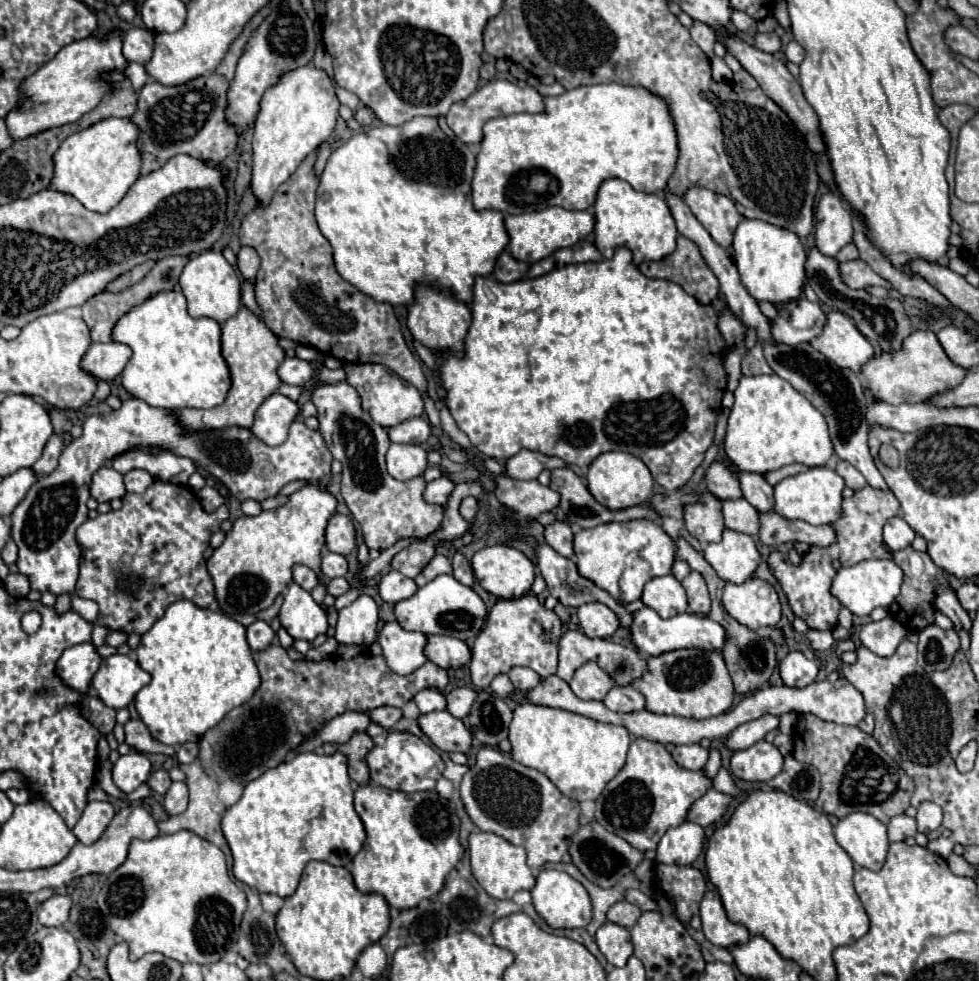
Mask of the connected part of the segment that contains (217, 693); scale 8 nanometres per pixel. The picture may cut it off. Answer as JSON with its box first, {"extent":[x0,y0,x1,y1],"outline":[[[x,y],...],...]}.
{"extent":[135,600,261,746],"outline":[[[189,600],[171,604],[165,616],[141,636],[141,644],[135,652],[139,666],[151,674],[151,682],[143,686],[135,698],[135,708],[151,734],[163,744],[179,746],[183,742],[197,742],[201,734],[217,726],[231,708],[247,702],[261,684],[259,670],[253,664],[251,648],[245,638],[245,626],[221,612],[199,608]]]}

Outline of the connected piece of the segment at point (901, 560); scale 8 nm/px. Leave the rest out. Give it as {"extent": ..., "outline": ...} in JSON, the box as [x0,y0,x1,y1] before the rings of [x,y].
{"extent":[889,546,949,630],"outline":[[[911,546],[905,550],[897,550],[893,552],[893,560],[895,564],[903,570],[903,584],[901,584],[901,592],[899,596],[889,604],[889,614],[901,622],[907,630],[923,630],[931,624],[935,624],[935,596],[937,596],[937,588],[949,588],[949,580],[945,578],[943,570],[937,568],[933,564],[933,560],[929,558],[927,552],[917,552]]]}

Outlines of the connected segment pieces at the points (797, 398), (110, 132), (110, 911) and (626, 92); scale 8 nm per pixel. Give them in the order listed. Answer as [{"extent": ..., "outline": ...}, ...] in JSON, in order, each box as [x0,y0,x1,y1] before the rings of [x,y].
[{"extent":[723,374,835,474],"outline":[[[777,374],[741,376],[723,448],[731,464],[741,472],[755,474],[767,474],[787,464],[803,464],[809,468],[825,466],[835,454],[825,416],[793,386],[789,386],[789,382],[777,378]]]},{"extent":[51,118,141,212],"outline":[[[105,118],[77,134],[71,134],[61,148],[57,150],[55,158],[55,176],[51,182],[53,190],[73,194],[87,210],[93,212],[109,212],[125,194],[127,190],[135,184],[135,180],[141,176],[141,150],[139,150],[139,140],[141,128],[129,120],[129,118]]]},{"extent":[97,830,247,964],"outline":[[[181,830],[175,834],[161,834],[153,840],[133,840],[127,860],[113,870],[101,886],[97,904],[111,930],[129,944],[131,960],[149,952],[159,952],[167,958],[179,960],[181,964],[211,964],[221,960],[223,954],[237,942],[247,898],[245,892],[231,882],[223,852],[193,832]]]},{"extent":[473,84,679,214],"outline":[[[593,84],[577,86],[561,96],[545,98],[545,114],[509,114],[493,118],[483,128],[481,150],[473,176],[475,210],[499,210],[507,214],[523,214],[561,206],[567,210],[589,210],[597,190],[607,178],[621,178],[639,192],[661,194],[669,176],[675,172],[679,158],[677,130],[667,102],[643,86]]]}]

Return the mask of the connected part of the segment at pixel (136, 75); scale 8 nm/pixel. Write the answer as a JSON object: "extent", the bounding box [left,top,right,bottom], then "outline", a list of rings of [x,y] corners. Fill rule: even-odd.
{"extent":[109,62,149,90],"outline":[[[133,62],[133,64],[127,66],[127,70],[125,70],[123,74],[109,74],[109,78],[111,78],[111,80],[123,80],[123,78],[127,78],[129,84],[131,84],[135,90],[141,90],[141,86],[147,84],[149,74],[147,74],[147,70],[145,70],[143,64],[135,64],[135,62]]]}

